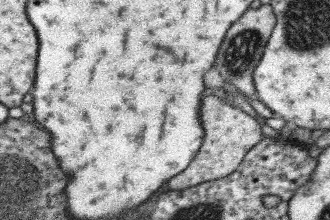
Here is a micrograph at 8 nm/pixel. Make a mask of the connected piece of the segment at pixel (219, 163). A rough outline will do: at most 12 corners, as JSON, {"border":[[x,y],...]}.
{"border":[[214,95],[199,106],[202,141],[165,182],[183,190],[231,174],[260,124]]}

